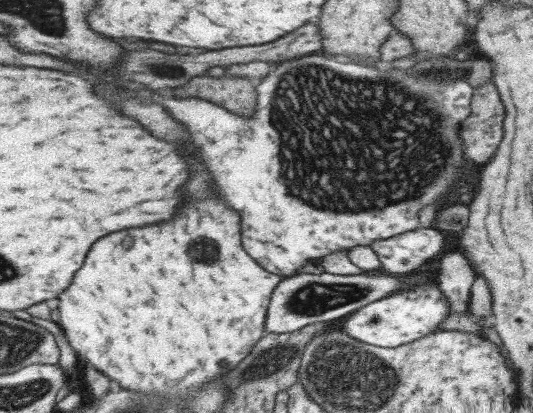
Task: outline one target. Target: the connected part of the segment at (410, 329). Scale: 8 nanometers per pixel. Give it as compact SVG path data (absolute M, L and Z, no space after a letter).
M437 282L426 283L399 295L365 305L349 314L343 324L343 329L345 333L349 333L349 337L355 337L359 341L382 348L399 348L437 330L443 330L438 328L438 323L441 323L441 320L450 313L453 313L451 303L447 301L445 293L442 293L440 285Z

